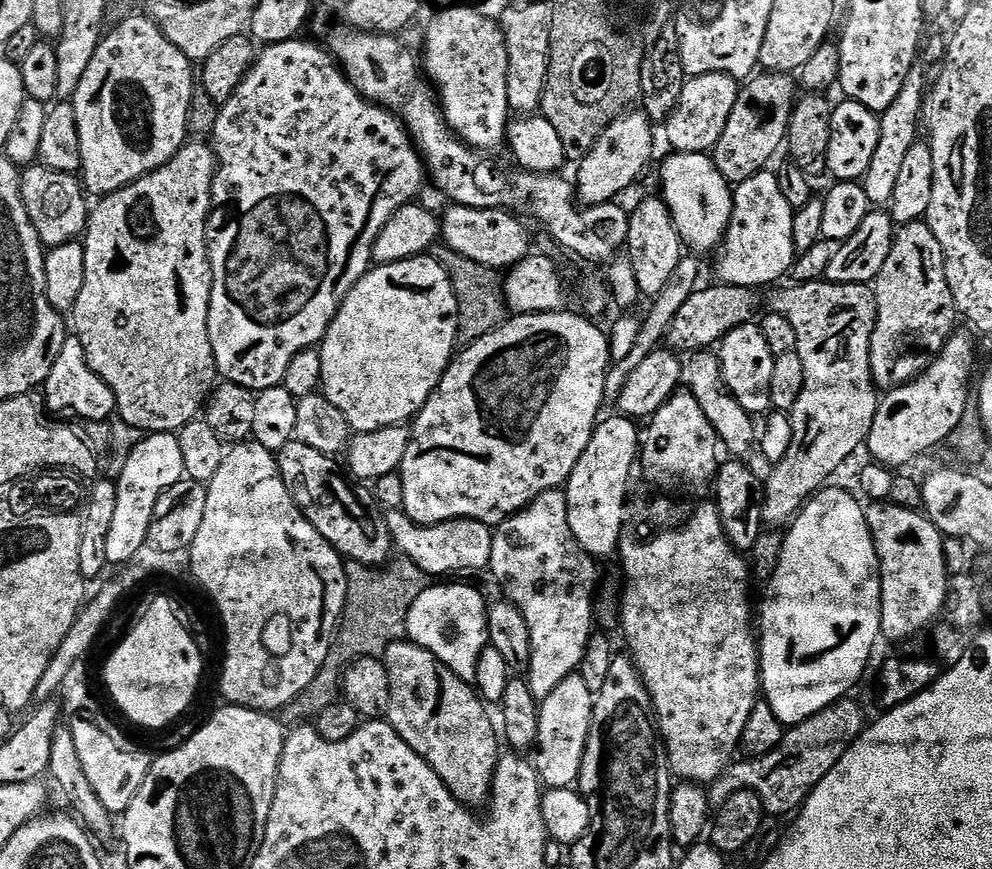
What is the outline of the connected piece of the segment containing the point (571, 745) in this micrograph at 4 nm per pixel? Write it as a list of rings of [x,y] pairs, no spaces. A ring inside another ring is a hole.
[[[579,674],[566,677],[544,700],[539,701],[538,738],[534,767],[545,789],[570,788],[580,779],[586,738],[590,734],[594,693],[582,682]]]

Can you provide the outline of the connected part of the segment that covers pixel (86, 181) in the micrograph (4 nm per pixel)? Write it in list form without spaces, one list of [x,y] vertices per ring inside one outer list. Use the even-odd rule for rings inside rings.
[[[133,14],[111,31],[101,39],[98,50],[94,50],[94,58],[90,58],[90,67],[86,74],[82,74],[82,82],[78,82],[75,95],[77,101],[84,100],[84,105],[80,104],[74,110],[74,118],[82,121],[82,126],[78,128],[82,183],[96,198],[117,192],[170,162],[189,139],[188,111],[192,108],[193,65],[182,50],[164,36],[156,20],[147,15]]]

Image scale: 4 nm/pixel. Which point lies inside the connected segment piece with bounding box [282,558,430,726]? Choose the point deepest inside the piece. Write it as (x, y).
(378, 598)

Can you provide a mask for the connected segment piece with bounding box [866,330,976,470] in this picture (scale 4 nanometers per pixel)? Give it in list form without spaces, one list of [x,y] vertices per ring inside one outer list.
[[[961,330],[953,331],[938,358],[927,370],[901,388],[891,389],[879,401],[874,414],[874,426],[866,445],[871,459],[889,470],[919,458],[923,452],[943,445],[949,434],[962,422],[962,414],[970,407],[968,383],[972,380],[972,367],[976,364],[976,344]]]

